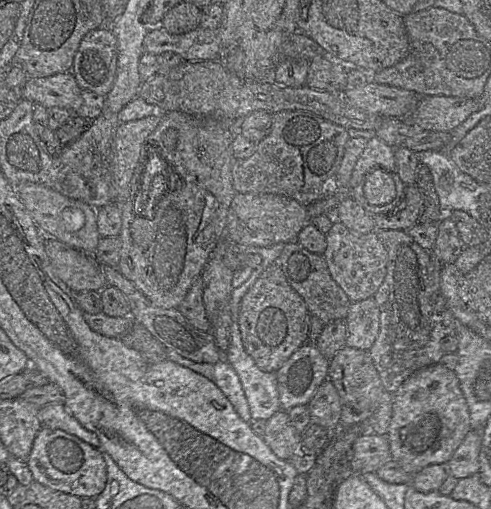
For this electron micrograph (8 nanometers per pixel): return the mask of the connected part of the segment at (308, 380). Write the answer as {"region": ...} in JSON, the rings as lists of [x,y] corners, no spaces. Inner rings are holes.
{"region":[[[306,343],[300,347],[276,372],[282,410],[288,412],[296,406],[308,406],[319,386],[328,379],[329,367],[330,361],[315,345]]]}

